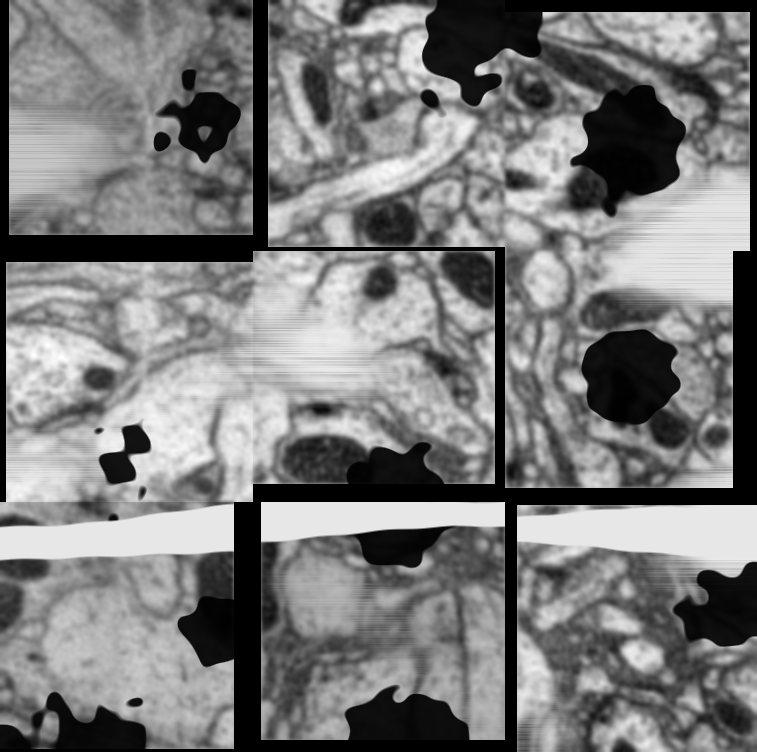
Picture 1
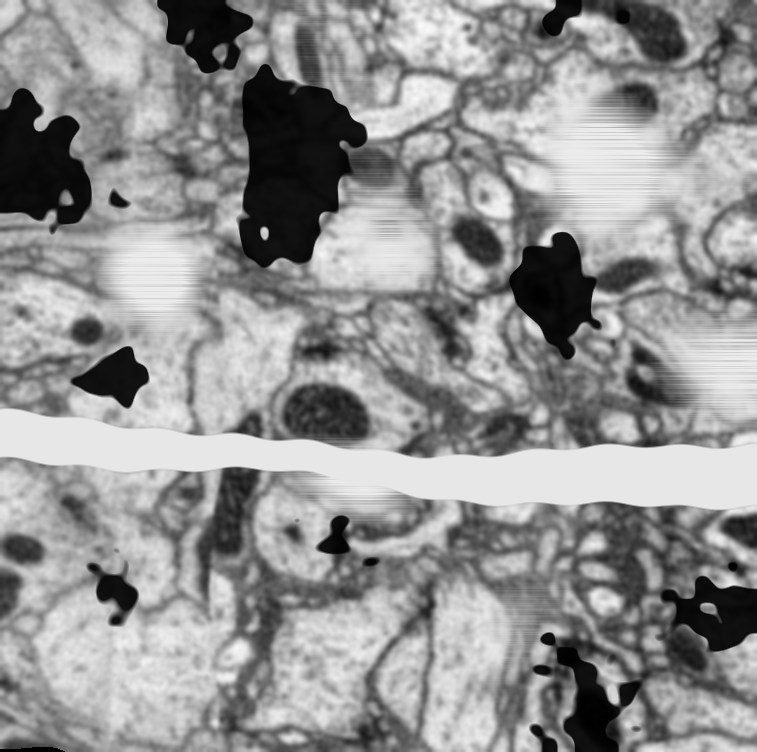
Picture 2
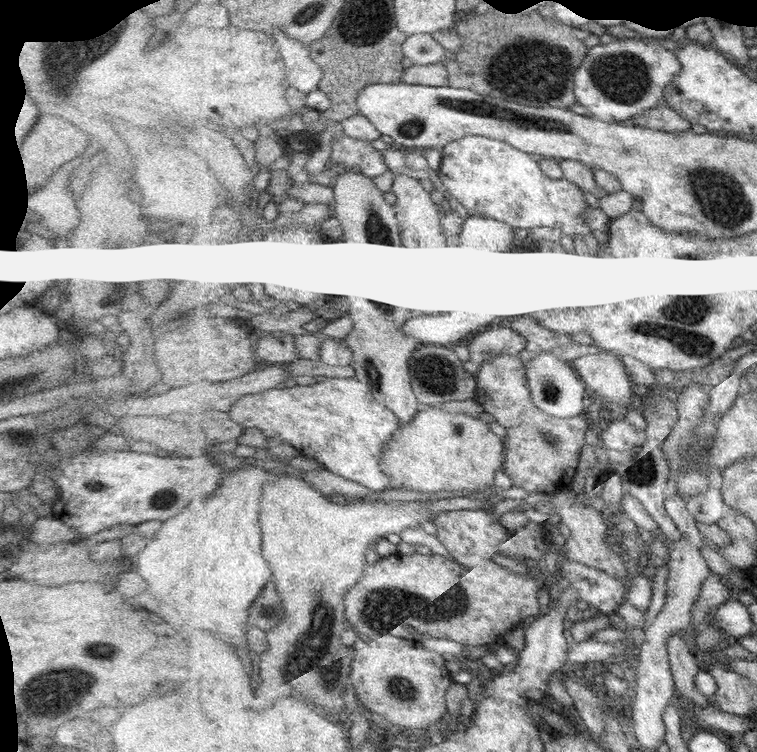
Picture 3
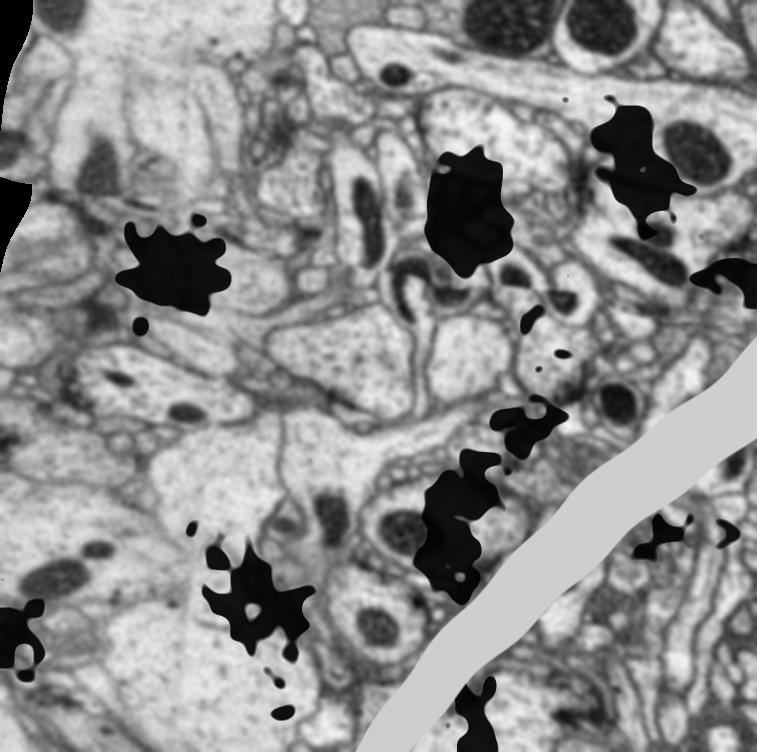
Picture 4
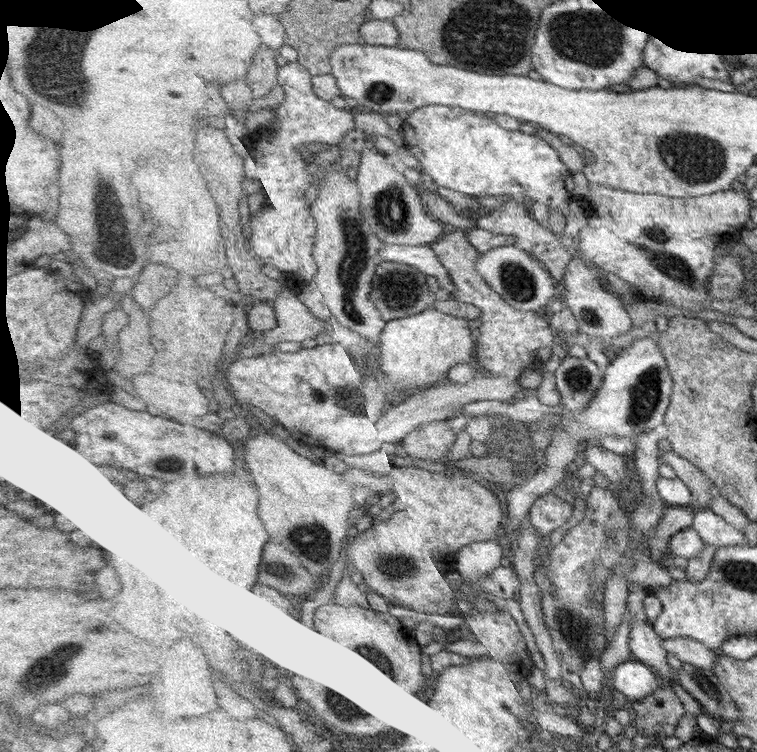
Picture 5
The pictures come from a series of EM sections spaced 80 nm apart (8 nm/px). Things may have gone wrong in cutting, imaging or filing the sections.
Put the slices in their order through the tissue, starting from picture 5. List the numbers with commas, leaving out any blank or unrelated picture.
5, 4, 3, 2, 1

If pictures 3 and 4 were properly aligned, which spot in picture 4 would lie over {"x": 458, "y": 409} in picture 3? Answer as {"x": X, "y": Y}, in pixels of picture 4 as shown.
{"x": 470, "y": 314}

